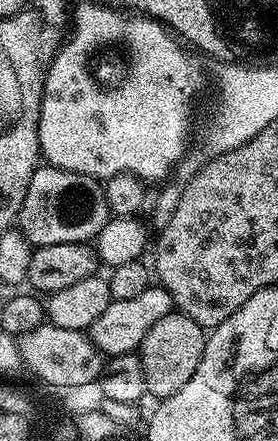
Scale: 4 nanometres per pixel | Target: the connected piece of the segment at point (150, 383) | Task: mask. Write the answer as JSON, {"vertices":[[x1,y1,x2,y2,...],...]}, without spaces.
{"vertices":[[172,312,165,315,145,336,140,344,137,355,141,368,144,369,147,394,155,400,162,400,173,396,173,392,181,392,189,380,193,380,193,372,197,372,197,364,201,364,201,356,205,352,208,331,197,320,188,314]]}

